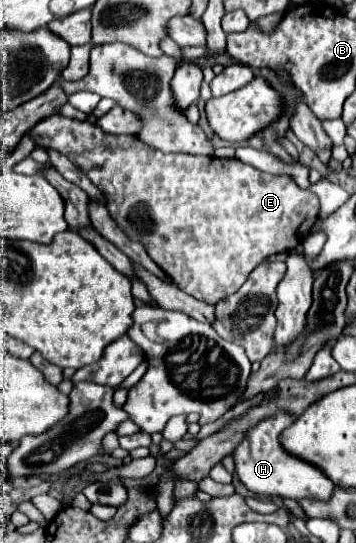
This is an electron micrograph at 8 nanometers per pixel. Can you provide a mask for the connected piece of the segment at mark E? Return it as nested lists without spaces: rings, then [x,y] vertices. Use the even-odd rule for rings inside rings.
[[[51,115],[39,121],[33,137],[39,147],[51,147],[79,165],[91,177],[93,185],[107,195],[109,203],[123,203],[125,199],[125,217],[113,217],[121,231],[139,239],[149,257],[167,273],[167,277],[173,279],[177,287],[211,305],[233,295],[265,257],[287,253],[301,245],[305,235],[309,237],[317,219],[317,195],[299,189],[291,177],[263,173],[239,159],[169,155],[141,143],[137,137],[109,135],[89,121],[77,121],[63,115]]]

